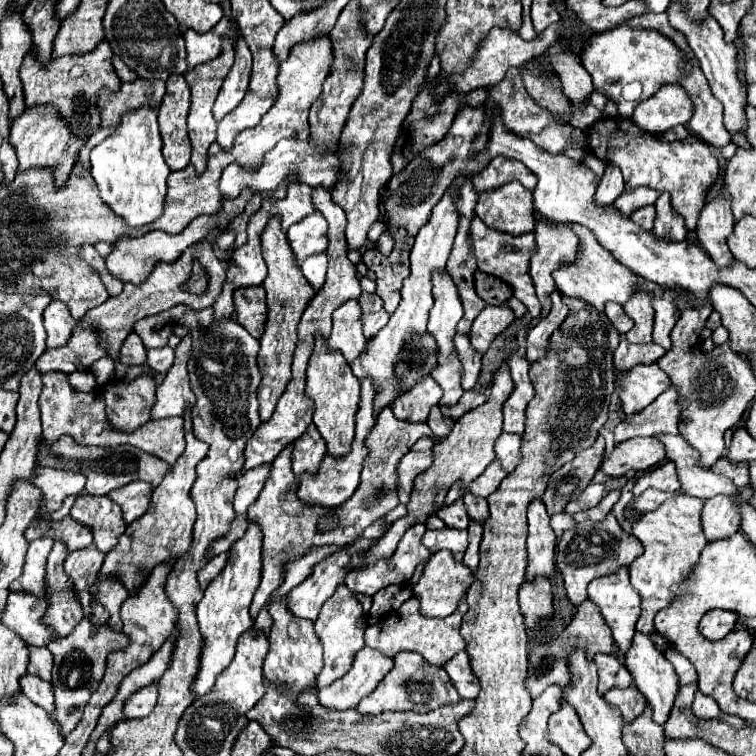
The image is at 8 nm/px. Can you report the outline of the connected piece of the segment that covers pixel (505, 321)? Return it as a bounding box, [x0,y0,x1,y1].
[470,305,516,353]

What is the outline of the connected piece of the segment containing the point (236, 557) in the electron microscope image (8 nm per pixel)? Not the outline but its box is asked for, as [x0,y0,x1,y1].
[192,523,262,697]

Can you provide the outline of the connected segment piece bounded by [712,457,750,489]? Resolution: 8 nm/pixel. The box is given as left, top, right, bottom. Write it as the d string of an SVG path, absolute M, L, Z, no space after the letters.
M720 457L712 465L714 473L726 475L738 489L744 489L750 483L750 473L748 473L748 463L732 463L726 457Z

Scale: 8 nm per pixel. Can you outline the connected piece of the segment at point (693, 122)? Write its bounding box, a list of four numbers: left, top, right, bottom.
[680,59,732,147]

